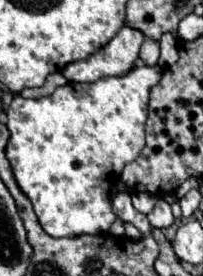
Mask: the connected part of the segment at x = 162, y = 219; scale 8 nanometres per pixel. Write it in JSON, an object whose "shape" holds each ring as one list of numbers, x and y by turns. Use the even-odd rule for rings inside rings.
{"shape":[[159,198,156,207,148,213,148,219,154,227,170,227,174,223,174,217,172,217,172,211,170,211,170,203,166,203,164,199]]}

